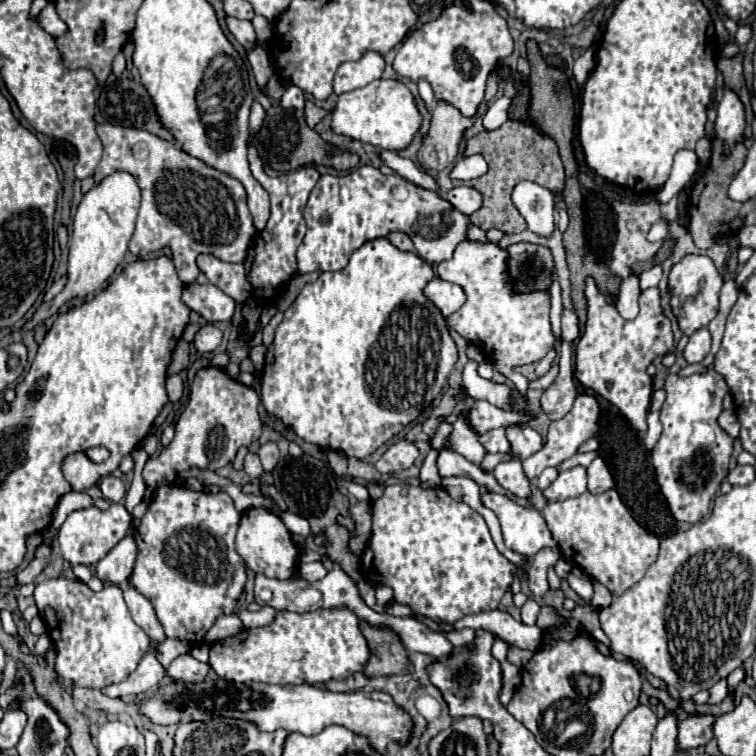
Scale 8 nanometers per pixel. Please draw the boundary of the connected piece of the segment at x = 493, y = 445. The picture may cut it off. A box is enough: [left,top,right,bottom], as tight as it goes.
[480,428,510,452]

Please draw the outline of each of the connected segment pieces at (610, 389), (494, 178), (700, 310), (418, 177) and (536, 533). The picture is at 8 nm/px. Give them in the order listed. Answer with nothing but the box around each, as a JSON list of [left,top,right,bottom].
[[576,278,674,434],[458,122,564,234],[668,254,724,336],[378,150,440,192],[482,492,556,558]]

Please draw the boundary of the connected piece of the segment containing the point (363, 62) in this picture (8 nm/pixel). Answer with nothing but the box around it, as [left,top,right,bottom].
[334,52,384,94]

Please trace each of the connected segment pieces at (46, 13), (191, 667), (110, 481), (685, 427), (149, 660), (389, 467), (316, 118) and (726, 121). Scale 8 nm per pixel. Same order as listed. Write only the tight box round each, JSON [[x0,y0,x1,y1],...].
[[38,2,66,38],[166,654,210,682],[100,476,126,502],[652,368,732,524],[104,652,160,698],[374,438,420,474],[305,100,327,128],[716,88,744,152]]

